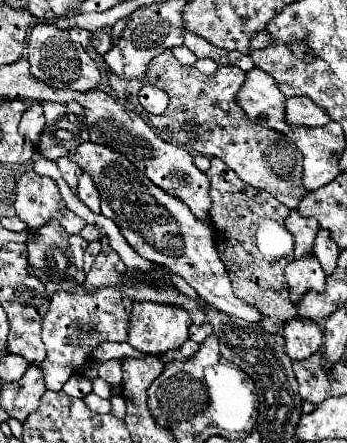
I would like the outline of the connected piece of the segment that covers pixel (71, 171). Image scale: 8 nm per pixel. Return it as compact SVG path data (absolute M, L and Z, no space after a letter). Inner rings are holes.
M59 158L57 166L59 166L59 170L61 170L63 178L67 180L67 184L71 186L71 190L77 193L79 172L81 172L81 168L77 168L77 164L73 164L69 158Z

